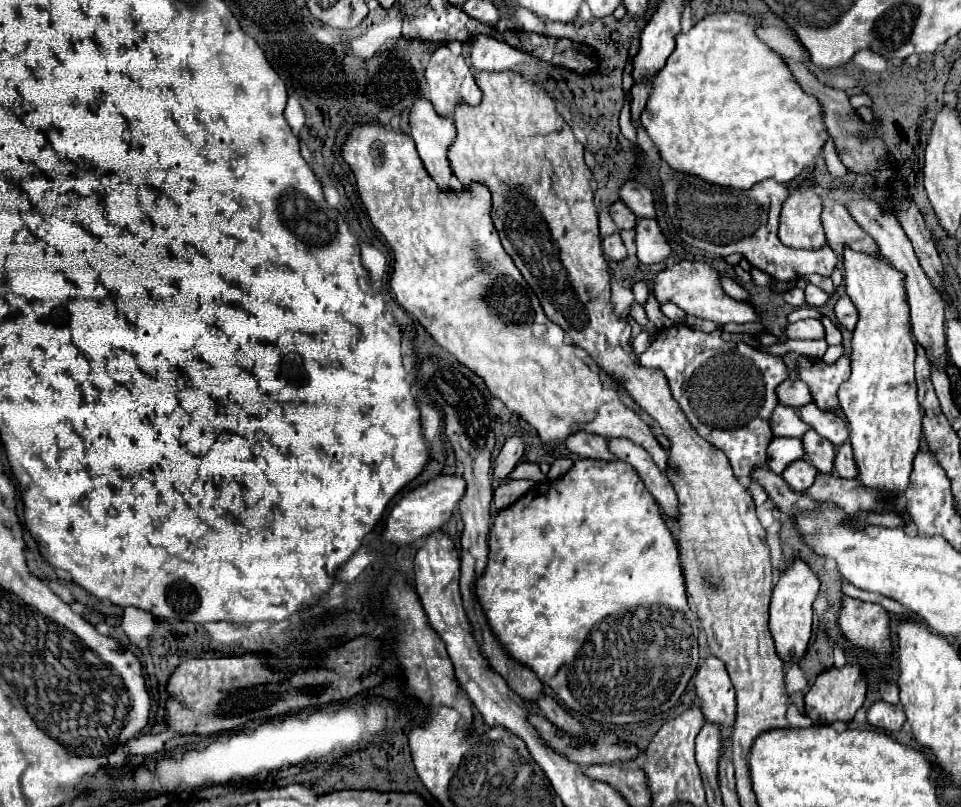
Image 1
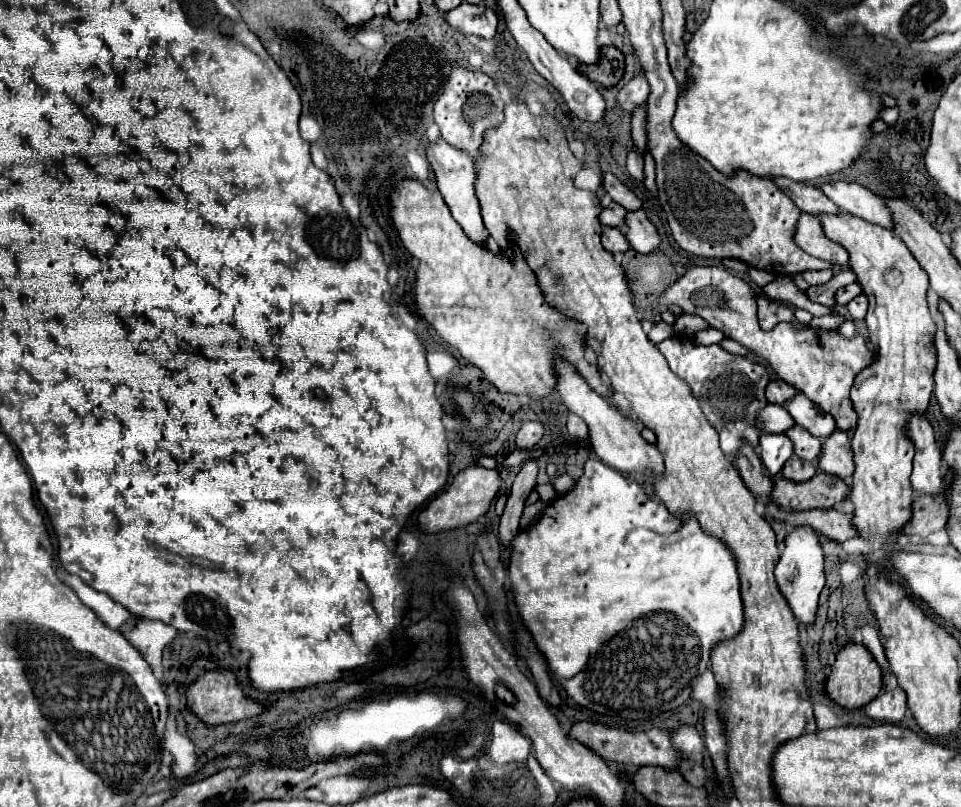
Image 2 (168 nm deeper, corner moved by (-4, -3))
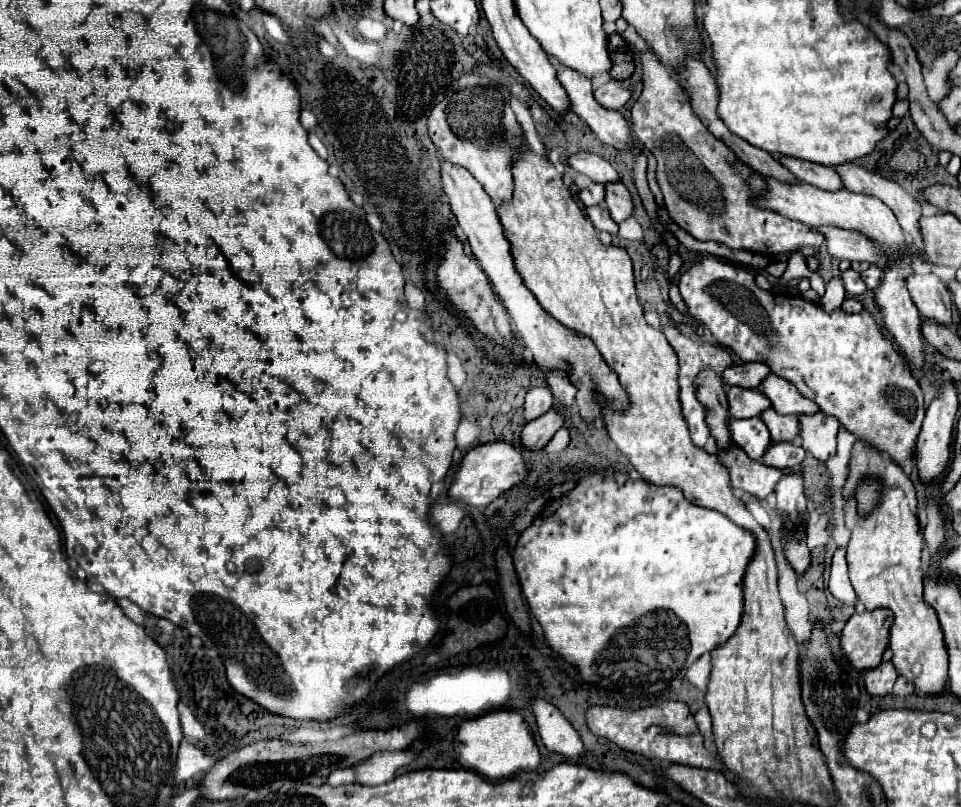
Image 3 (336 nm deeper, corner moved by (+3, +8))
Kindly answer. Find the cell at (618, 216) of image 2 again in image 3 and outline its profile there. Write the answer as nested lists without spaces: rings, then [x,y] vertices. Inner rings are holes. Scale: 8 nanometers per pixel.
[[[591,183],[589,187],[577,191],[577,197],[579,197],[579,201],[583,201],[585,207],[591,207],[591,205],[599,205],[603,201],[603,193],[605,193],[603,185]]]

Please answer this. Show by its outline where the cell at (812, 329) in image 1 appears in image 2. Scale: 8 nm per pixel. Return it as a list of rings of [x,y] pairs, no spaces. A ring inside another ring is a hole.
[[[834,314],[834,316],[820,316],[820,318],[812,318],[810,326],[818,328],[818,330],[832,330],[832,328],[836,328],[840,324],[840,320],[842,318],[838,314]]]

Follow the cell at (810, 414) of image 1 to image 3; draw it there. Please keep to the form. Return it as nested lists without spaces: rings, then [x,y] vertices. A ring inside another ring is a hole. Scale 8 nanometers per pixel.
[[[769,373],[769,377],[765,377],[765,383],[761,383],[761,393],[769,397],[771,407],[781,415],[801,415],[819,411],[817,403],[803,397],[791,381],[785,381],[783,377],[777,377],[773,373]]]

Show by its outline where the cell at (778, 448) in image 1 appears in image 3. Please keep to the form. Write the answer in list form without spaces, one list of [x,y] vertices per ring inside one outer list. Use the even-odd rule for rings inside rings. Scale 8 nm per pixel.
[[[759,417],[753,419],[729,419],[729,435],[733,437],[733,443],[741,447],[751,459],[759,461],[767,447],[771,445],[771,437],[767,427]]]

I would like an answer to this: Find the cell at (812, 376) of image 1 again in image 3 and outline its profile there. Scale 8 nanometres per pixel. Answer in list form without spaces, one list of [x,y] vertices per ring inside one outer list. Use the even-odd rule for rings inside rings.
[[[705,257],[685,271],[679,279],[679,293],[689,317],[705,325],[721,347],[727,347],[745,363],[763,361],[771,373],[793,381],[825,415],[837,417],[857,439],[889,453],[897,463],[909,457],[925,417],[923,393],[905,359],[895,351],[893,341],[883,335],[869,311],[851,315],[835,309],[833,313],[827,313],[819,303],[805,301],[801,295],[793,297],[789,293],[763,291],[757,287],[749,269],[717,257]]]

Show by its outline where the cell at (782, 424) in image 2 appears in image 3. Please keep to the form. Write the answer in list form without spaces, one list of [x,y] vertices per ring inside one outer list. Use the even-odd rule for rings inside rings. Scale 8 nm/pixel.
[[[729,387],[727,401],[729,401],[729,415],[737,417],[737,419],[757,417],[759,413],[763,413],[765,409],[771,407],[769,399],[761,393],[761,389]]]

